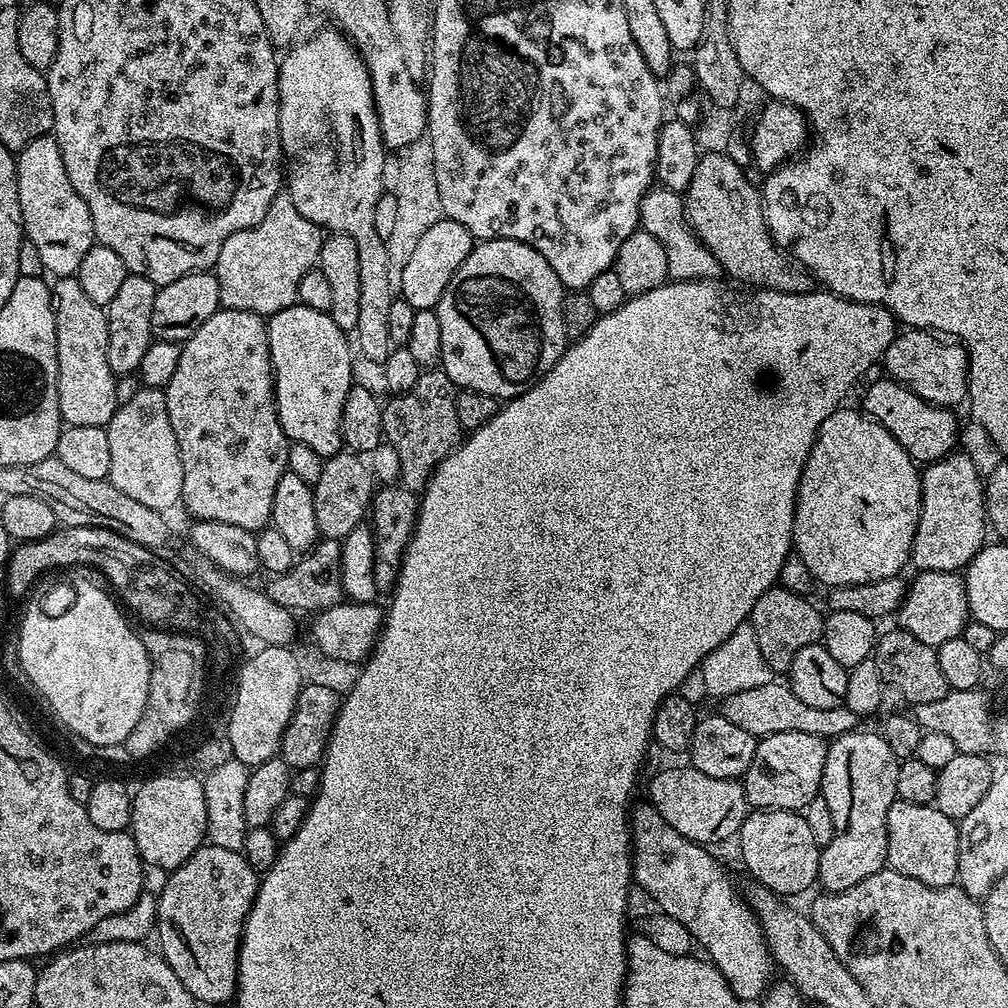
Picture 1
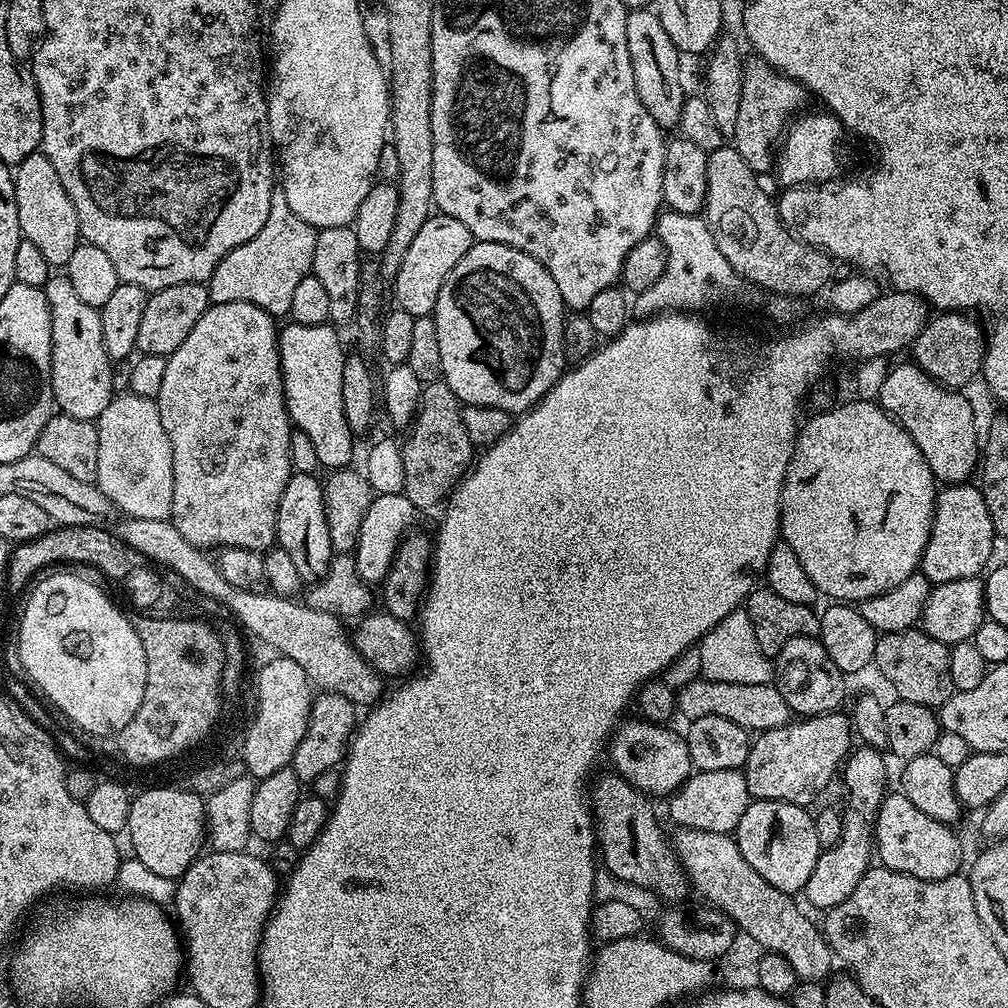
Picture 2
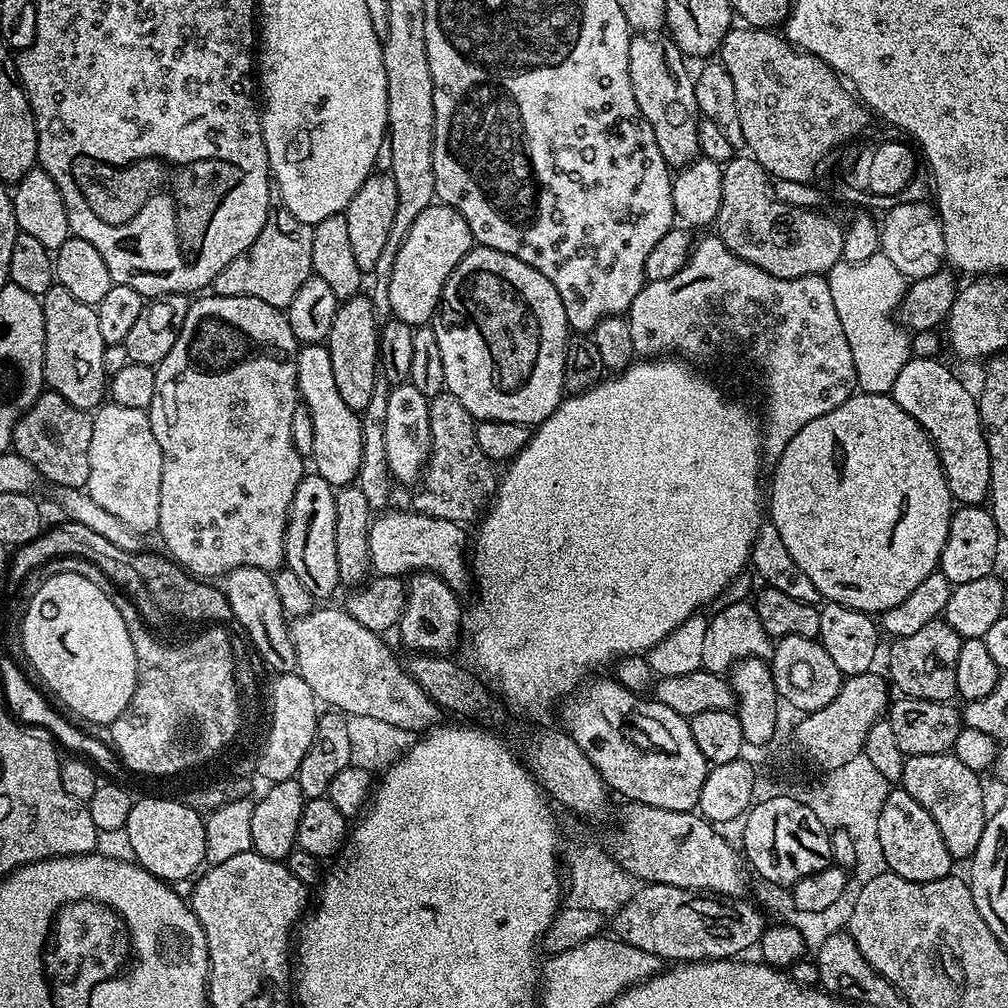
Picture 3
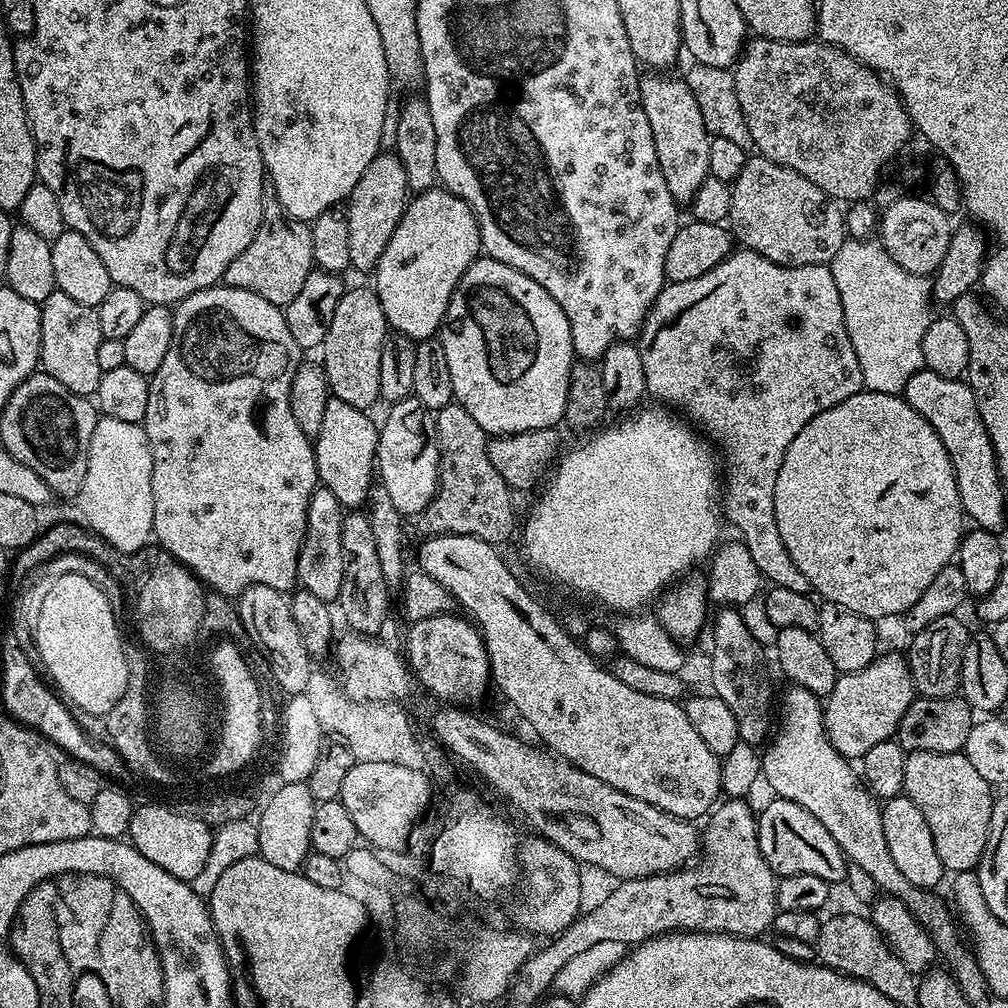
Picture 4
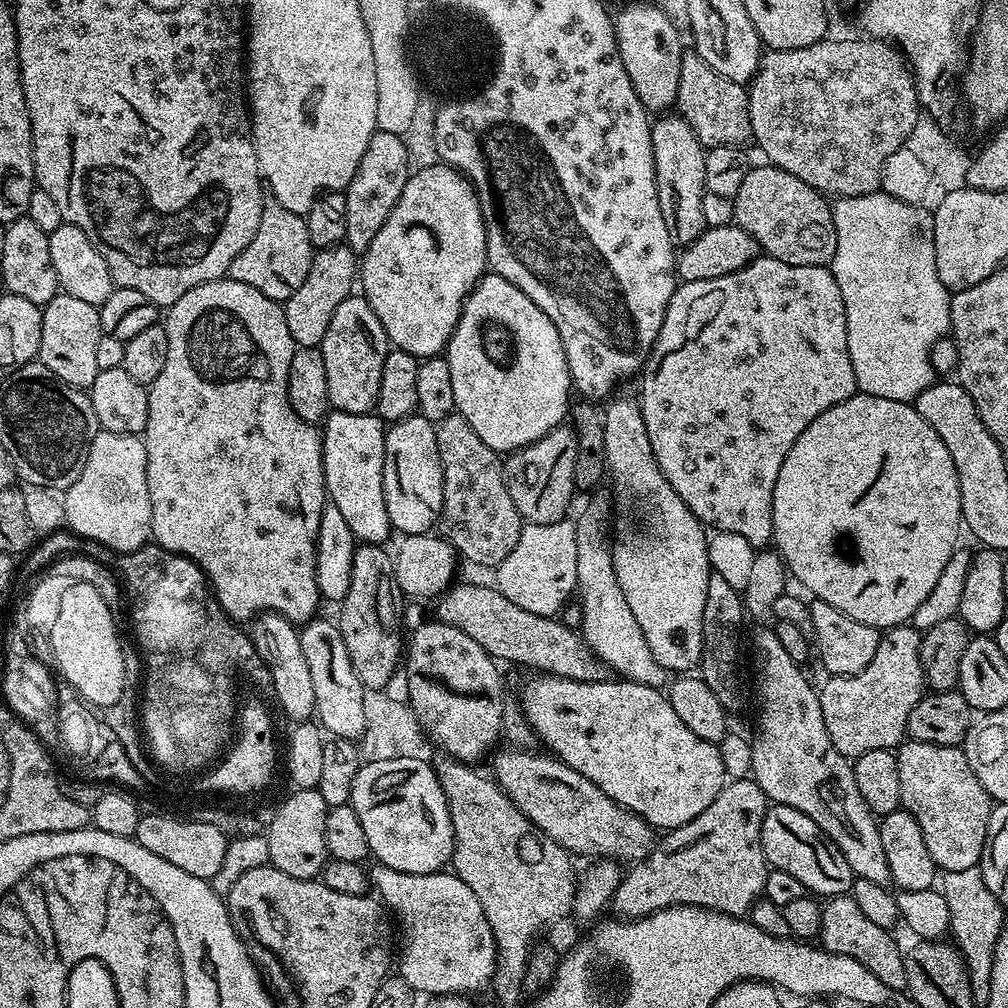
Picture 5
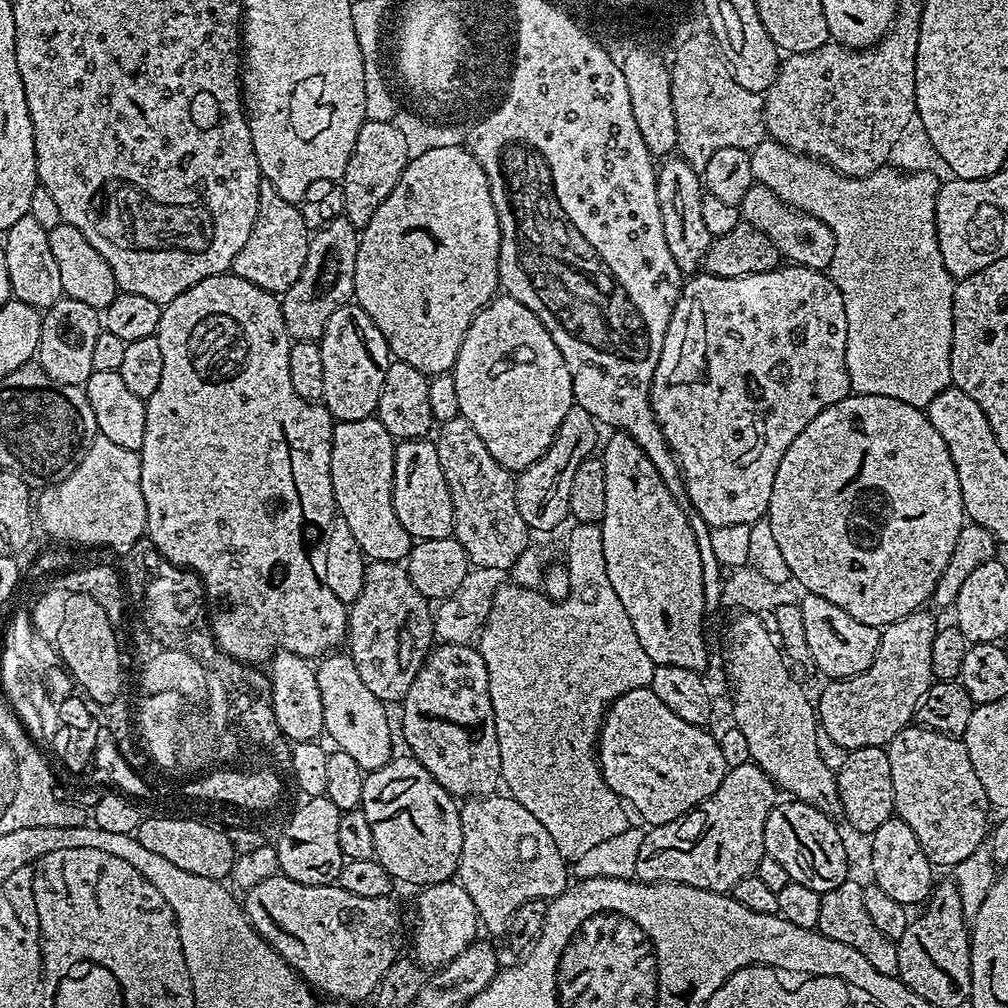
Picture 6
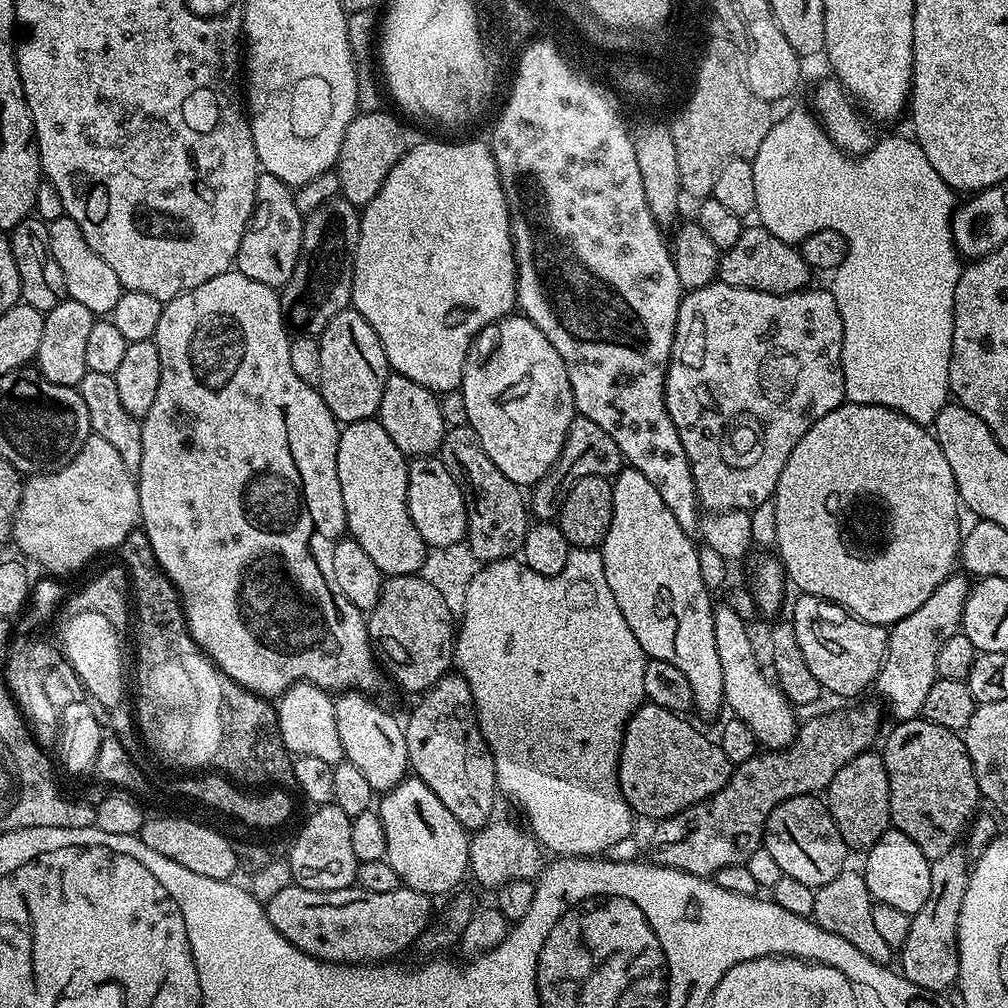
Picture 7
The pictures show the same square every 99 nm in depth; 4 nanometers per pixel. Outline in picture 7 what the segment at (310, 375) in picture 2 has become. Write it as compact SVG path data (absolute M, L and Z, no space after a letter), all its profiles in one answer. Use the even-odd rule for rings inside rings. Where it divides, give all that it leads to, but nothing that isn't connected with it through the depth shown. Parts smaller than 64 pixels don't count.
M379 419L359 420L353 424L345 424L340 429L340 437L338 438L338 486L342 486L342 502L346 510L346 532L351 539L358 542L358 546L362 546L362 550L366 550L366 554L373 560L374 566L378 566L378 570L384 573L385 577L389 576L415 576L421 571L424 560L429 552L429 547L425 544L422 534L418 534L418 526L414 526L414 522L410 518L410 510L406 502L406 486L408 485L408 460L402 450L398 450L398 446L394 446L394 441L390 438L390 434L386 434L386 430L380 424Z

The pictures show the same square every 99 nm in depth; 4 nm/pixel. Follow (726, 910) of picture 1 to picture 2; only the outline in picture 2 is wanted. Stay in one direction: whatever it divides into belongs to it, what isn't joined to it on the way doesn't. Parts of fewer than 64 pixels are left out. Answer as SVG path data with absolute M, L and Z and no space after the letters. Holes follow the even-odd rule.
M597 775L596 784L594 780L590 788L590 807L594 813L603 867L605 864L609 868L607 871L622 883L655 892L661 901L682 899L690 892L690 881L676 856L673 841L664 833L652 809L653 801L623 776L611 775Z

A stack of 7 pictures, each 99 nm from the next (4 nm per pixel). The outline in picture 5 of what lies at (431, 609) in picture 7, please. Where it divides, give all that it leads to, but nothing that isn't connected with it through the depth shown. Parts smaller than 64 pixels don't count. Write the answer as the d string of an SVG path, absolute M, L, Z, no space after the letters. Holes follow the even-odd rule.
M360 544L354 550L354 562L350 570L350 590L346 590L346 598L339 601L340 620L338 627L342 634L342 642L346 646L346 654L350 654L350 662L354 666L354 674L364 683L365 689L385 689L391 676L401 667L402 657L406 652L406 644L400 640L400 600L402 593L396 587L395 566L393 557L387 547L379 544Z

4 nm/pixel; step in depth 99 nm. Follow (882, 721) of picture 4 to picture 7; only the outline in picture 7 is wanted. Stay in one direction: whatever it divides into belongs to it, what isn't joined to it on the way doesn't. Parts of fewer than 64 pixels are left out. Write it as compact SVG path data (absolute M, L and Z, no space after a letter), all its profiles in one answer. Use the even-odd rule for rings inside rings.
M953 574L944 579L906 618L891 625L888 633L888 653L884 655L884 664L876 675L875 691L880 691L879 699L896 715L897 721L917 719L924 711L926 694L930 694L930 686L937 680L938 654L946 638L961 631L962 610L966 606L970 580L967 575Z

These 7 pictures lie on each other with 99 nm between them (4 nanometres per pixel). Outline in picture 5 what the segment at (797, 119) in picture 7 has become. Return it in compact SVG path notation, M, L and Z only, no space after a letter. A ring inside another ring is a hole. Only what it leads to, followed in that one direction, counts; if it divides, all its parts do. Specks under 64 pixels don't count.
M883 190L862 194L858 197L841 196L833 201L832 217L834 218L834 230L836 231L836 249L831 262L831 270L838 282L838 290L842 290L842 302L846 306L846 342L850 350L850 362L854 366L854 378L857 389L863 394L872 397L890 398L891 401L913 403L923 390L931 388L937 379L936 368L932 365L932 347L943 336L947 337L950 332L952 315L950 306L952 296L946 286L942 286L942 278L938 278L938 266L934 262L934 246L931 235L920 233L921 209L914 205L900 201ZM856 296L872 296L872 300L856 300Z

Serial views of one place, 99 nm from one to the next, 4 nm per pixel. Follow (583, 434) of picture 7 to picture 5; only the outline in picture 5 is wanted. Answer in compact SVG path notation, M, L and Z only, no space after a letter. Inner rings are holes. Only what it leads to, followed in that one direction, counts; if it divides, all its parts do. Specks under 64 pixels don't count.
M568 422L542 434L538 442L527 444L517 452L507 453L503 461L504 481L521 521L529 524L548 524L556 523L569 515L572 492L577 491L574 482L574 462L577 458L578 438Z

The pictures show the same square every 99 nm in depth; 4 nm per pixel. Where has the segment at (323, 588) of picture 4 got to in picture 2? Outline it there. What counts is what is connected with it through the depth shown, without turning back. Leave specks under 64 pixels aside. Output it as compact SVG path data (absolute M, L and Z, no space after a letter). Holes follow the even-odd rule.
M293 472L282 490L282 502L278 502L276 515L276 544L290 554L298 569L301 581L321 580L328 572L334 555L330 542L330 530L326 526L323 483L313 474Z

